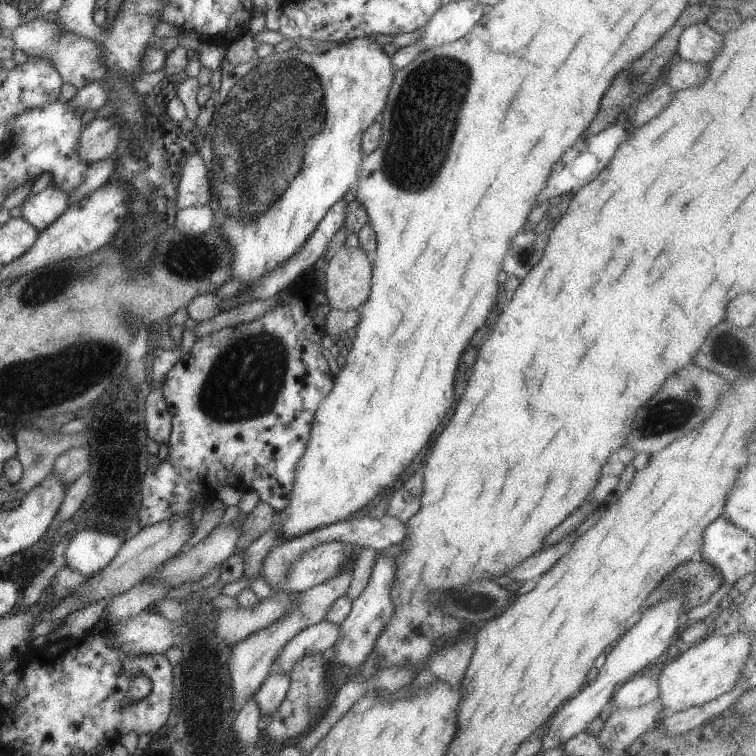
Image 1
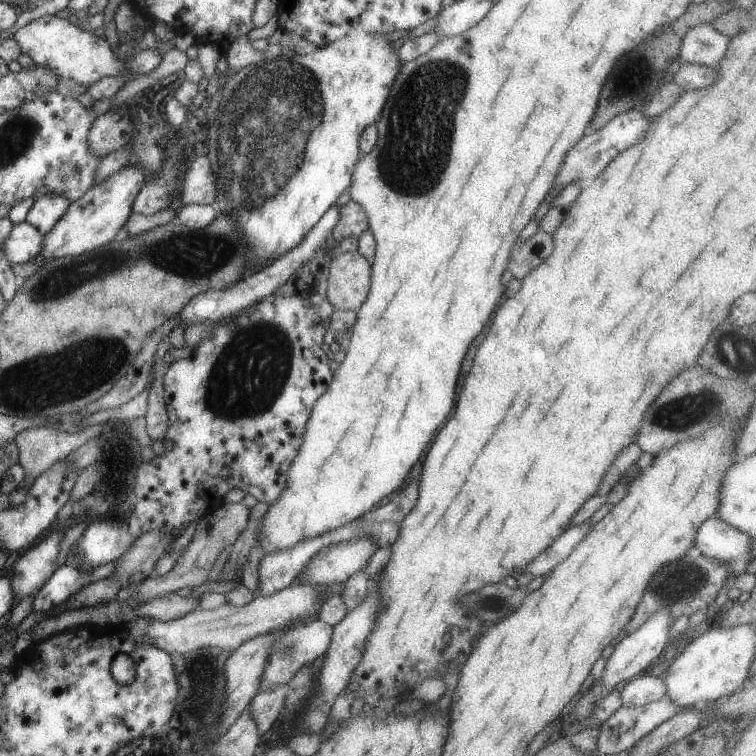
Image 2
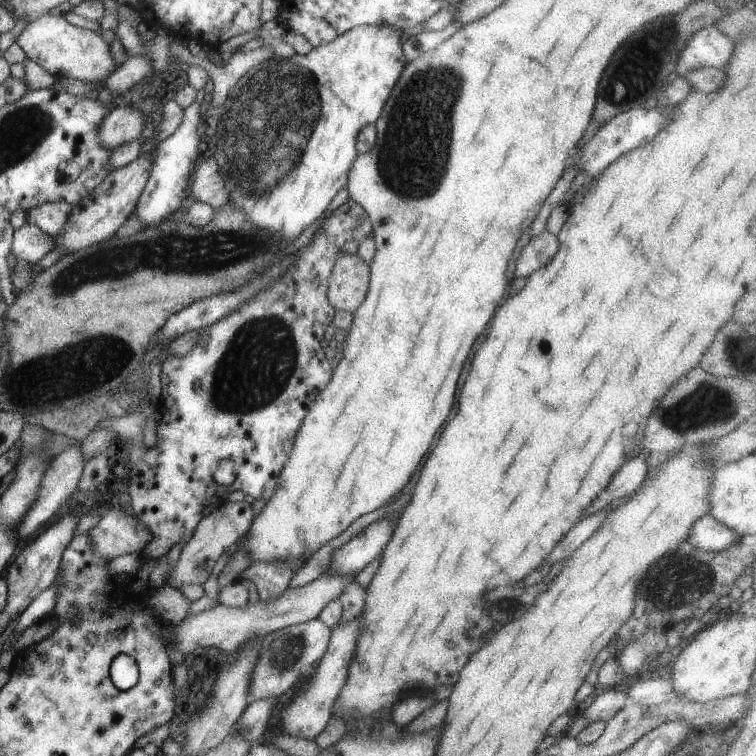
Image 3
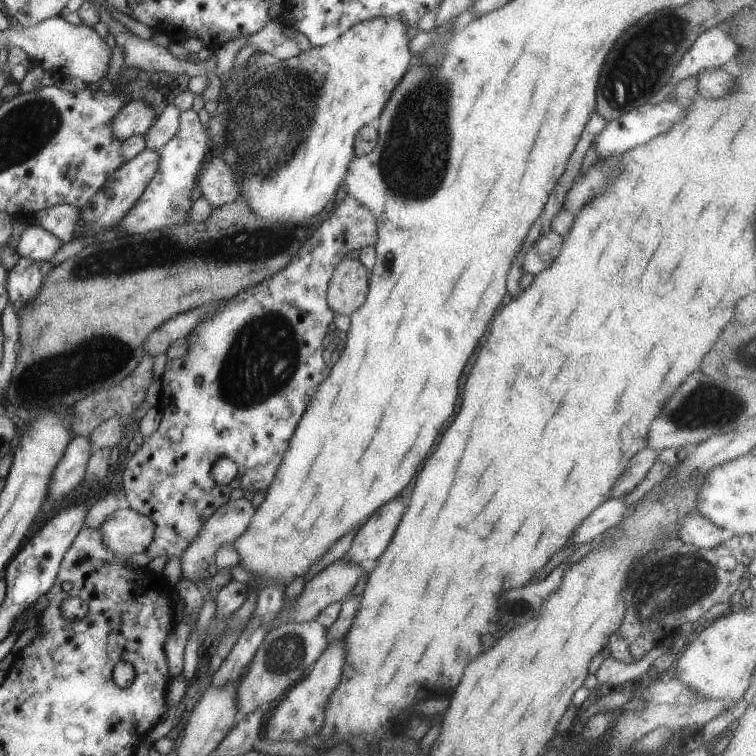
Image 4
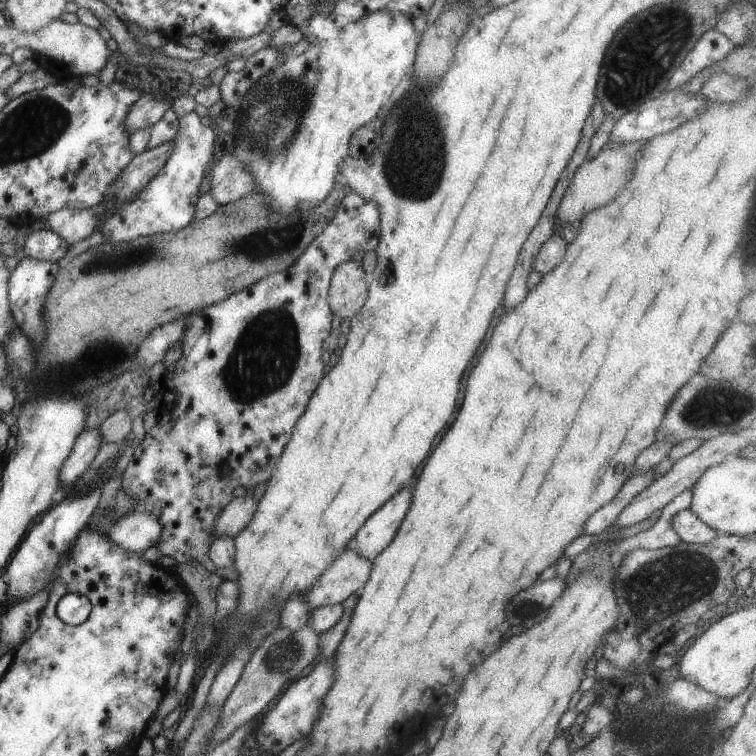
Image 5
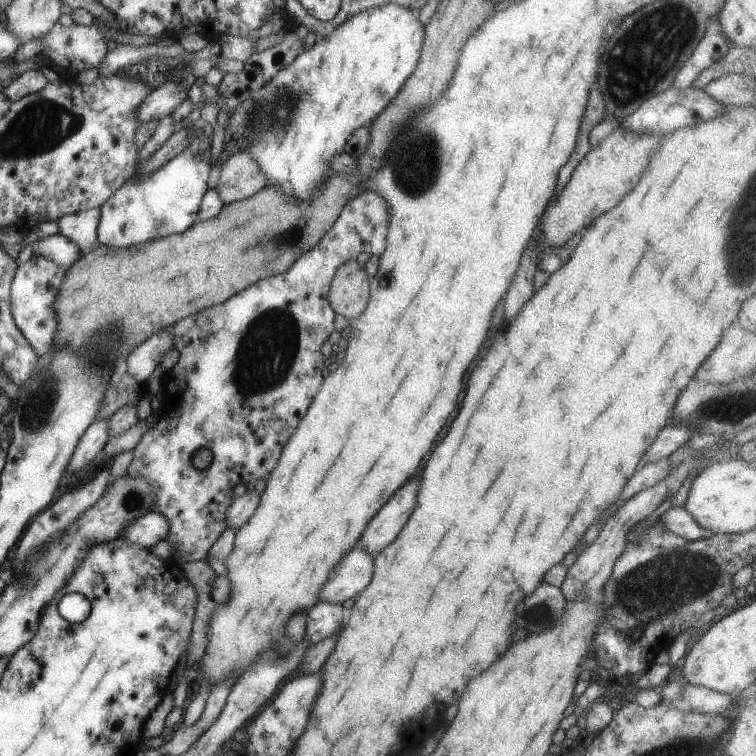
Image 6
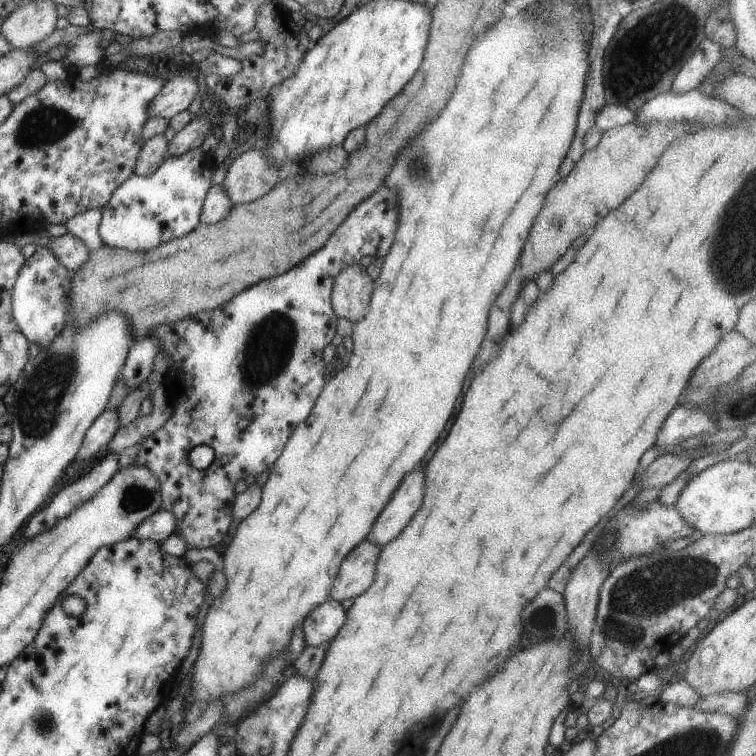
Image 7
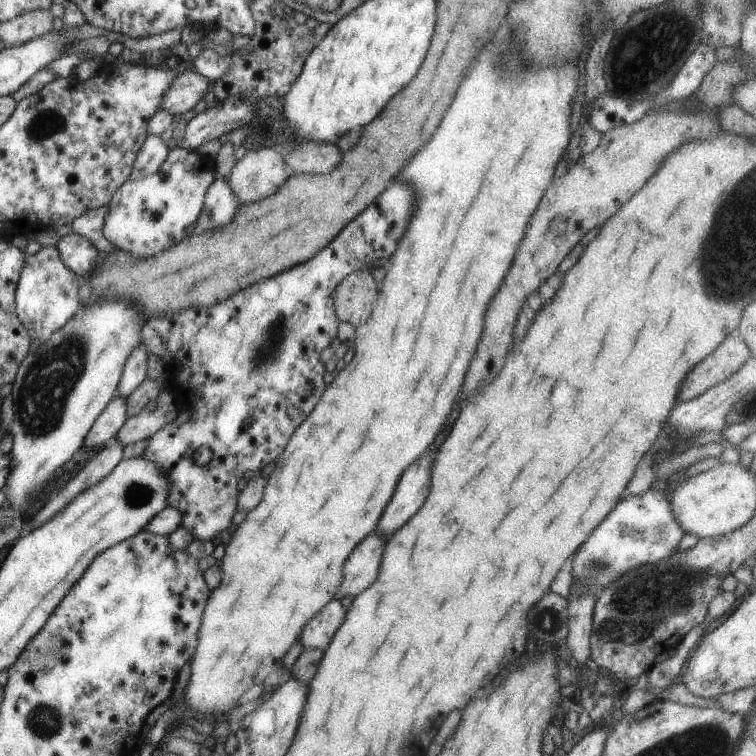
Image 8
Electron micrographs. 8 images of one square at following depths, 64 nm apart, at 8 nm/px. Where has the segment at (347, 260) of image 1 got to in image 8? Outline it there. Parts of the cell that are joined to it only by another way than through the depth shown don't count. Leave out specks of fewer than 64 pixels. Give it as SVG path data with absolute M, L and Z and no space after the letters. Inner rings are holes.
M371 269L350 272L336 284L332 296L334 313L337 320L351 323L354 327L369 318L375 304L378 282L373 278Z

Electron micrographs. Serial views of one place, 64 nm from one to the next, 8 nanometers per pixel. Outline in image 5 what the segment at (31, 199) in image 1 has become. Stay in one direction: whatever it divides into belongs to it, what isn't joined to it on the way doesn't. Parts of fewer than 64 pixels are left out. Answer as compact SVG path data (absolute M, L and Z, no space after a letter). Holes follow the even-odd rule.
M62 208L48 214L43 221L49 225L49 230L58 234L67 245L71 245L91 236L99 221L95 212L95 208L79 211Z

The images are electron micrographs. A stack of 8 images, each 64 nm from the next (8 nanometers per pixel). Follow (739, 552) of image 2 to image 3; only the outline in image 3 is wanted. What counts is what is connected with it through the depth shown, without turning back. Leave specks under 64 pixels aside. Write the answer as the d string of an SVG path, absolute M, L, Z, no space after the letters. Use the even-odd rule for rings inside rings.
M705 513L691 525L685 542L702 551L717 552L738 543L740 538L733 530Z

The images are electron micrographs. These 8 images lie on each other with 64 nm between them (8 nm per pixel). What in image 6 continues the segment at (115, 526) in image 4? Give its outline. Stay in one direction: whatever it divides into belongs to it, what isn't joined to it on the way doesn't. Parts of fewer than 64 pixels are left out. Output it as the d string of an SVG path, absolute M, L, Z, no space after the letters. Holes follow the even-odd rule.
M151 510L129 523L118 538L130 545L149 548L160 540L164 540L168 528L167 518L163 517L161 513Z

